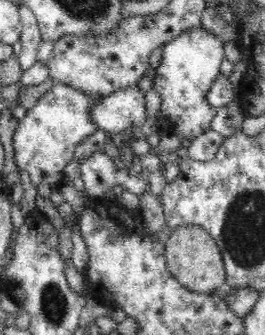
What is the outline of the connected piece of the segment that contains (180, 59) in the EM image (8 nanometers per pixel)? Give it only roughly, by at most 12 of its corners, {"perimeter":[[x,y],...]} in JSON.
{"perimeter":[[204,28],[164,45],[152,88],[164,127],[189,141],[212,129],[206,97],[221,38]]}

